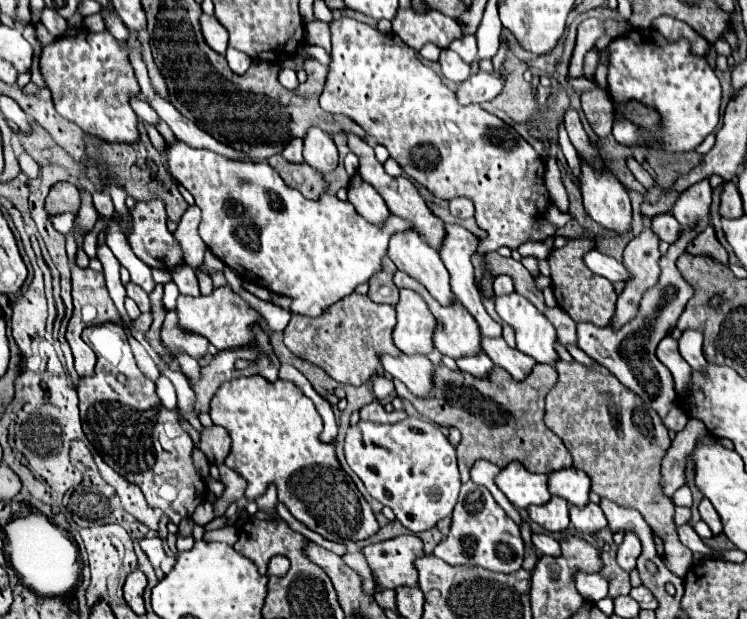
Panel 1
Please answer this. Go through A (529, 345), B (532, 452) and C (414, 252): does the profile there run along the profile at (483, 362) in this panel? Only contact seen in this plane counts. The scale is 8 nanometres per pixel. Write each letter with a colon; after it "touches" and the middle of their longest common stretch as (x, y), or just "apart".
A: apart
B: touches (475, 375)
C: apart

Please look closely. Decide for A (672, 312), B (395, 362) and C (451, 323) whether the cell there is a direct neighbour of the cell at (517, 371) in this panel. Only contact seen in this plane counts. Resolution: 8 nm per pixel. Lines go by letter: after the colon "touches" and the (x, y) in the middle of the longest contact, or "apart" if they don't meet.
A: apart
B: apart
C: touches (481, 344)

